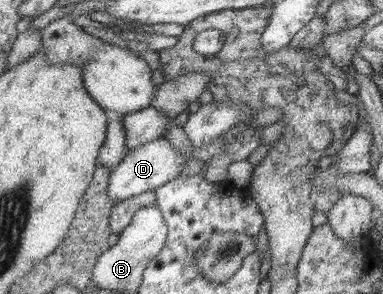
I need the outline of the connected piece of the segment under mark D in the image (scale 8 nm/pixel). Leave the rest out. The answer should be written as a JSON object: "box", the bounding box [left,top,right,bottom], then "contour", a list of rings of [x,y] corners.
{"box":[108,136,192,201],"contour":[[[164,136],[136,149],[130,149],[127,153],[127,156],[110,174],[108,197],[112,200],[124,201],[154,191],[170,182],[170,180],[180,177],[184,163],[192,160],[188,157],[188,152],[174,150],[169,140]]]}

